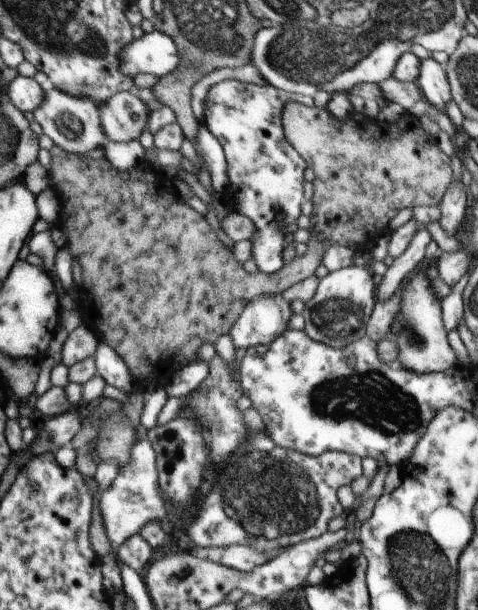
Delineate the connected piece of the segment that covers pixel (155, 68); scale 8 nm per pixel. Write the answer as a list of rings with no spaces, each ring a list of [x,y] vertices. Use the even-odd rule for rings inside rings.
[[[154,30],[121,51],[121,71],[134,79],[140,74],[167,76],[183,63],[179,47],[168,34]]]

